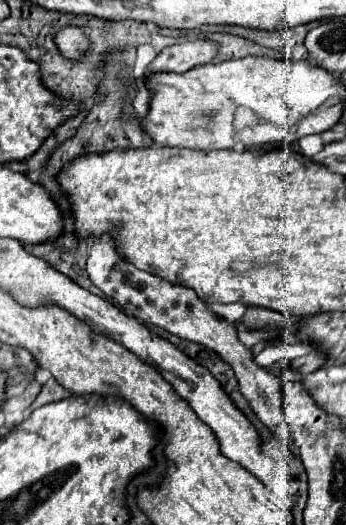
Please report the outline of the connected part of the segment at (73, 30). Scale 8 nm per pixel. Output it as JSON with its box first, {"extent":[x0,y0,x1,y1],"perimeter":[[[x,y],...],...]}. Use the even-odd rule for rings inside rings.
{"extent":[54,26,90,60],"perimeter":[[[66,26],[54,34],[54,44],[68,60],[82,60],[90,50],[90,40],[78,26]]]}

